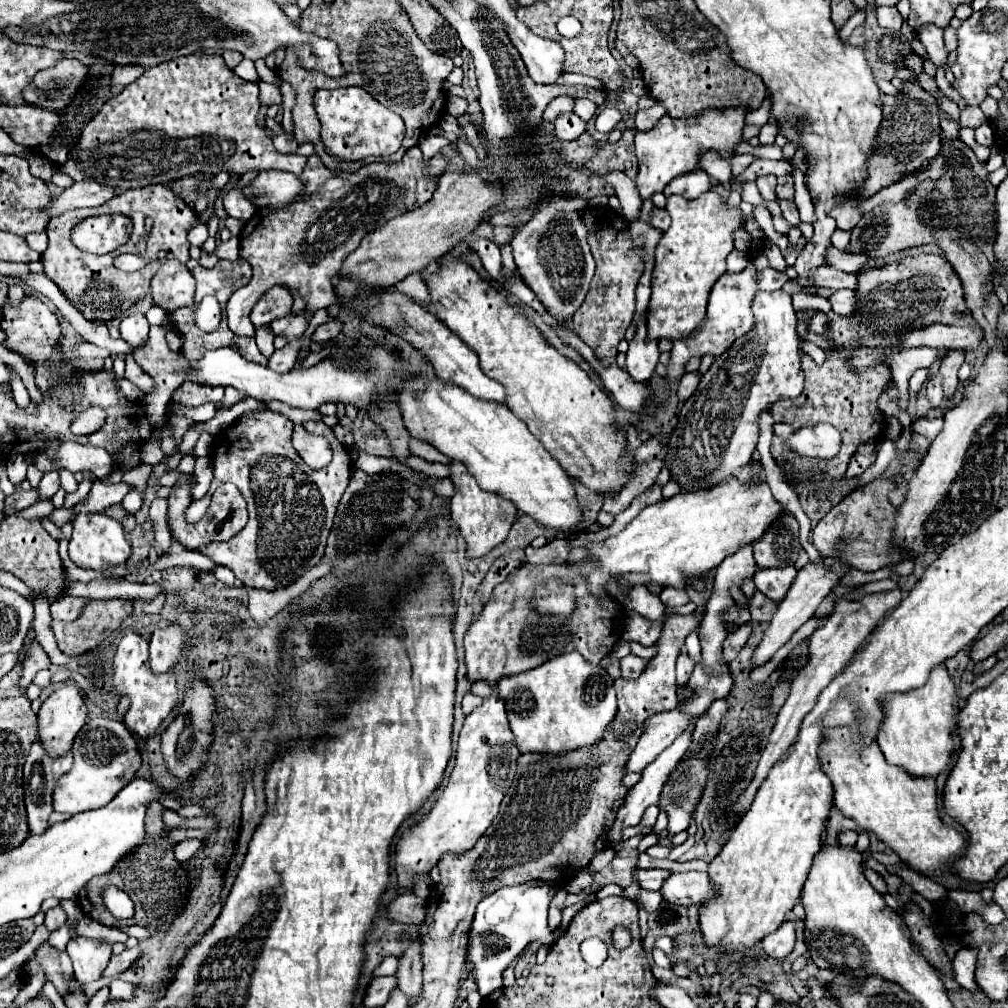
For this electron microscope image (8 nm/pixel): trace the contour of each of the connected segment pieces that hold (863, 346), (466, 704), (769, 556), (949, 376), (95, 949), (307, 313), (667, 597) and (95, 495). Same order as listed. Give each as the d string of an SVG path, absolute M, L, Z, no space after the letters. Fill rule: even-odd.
M915 255L915 257L903 257L897 263L891 265L883 265L883 267L873 267L869 271L861 271L857 273L857 303L855 303L855 311L851 315L837 315L833 311L827 313L829 317L829 325L827 325L827 343L829 343L829 351L825 351L827 359L823 365L817 365L811 355L803 353L801 357L801 369L805 373L805 387L801 391L799 397L793 399L781 399L775 401L771 405L771 417L775 421L781 423L789 423L789 425L807 425L807 423L831 423L835 425L835 429L841 433L841 451L827 459L813 459L813 467L809 469L809 479L805 479L805 485L811 491L821 491L821 489L829 489L835 483L839 483L847 471L847 465L851 461L851 457L857 453L857 449L861 445L869 445L869 443L879 443L883 441L883 429L885 429L885 419L883 413L877 407L877 399L883 393L883 389L891 383L891 367L885 363L887 355L891 351L901 351L901 347L897 345L897 339L909 331L917 331L917 329L925 329L933 323L941 323L941 325L953 325L953 321L957 319L955 313L957 311L967 311L965 303L963 303L963 289L961 289L961 281L955 275L951 263L945 257L939 255Z
M468 692L462 700L462 711L465 716L469 715L475 708L479 707L483 699L479 696Z
M781 513L769 529L753 543L755 561L759 567L787 567L793 565L799 551L799 525L791 513Z
M945 351L943 359L941 359L941 367L939 367L939 373L943 377L943 393L945 395L955 393L955 389L959 387L957 371L959 371L963 359L965 359L965 351Z
M85 937L71 939L67 949L71 953L75 979L81 985L97 981L111 957L111 947L97 939L85 939Z
M419 147L409 149L397 163L371 163L363 165L355 173L331 171L317 155L311 155L307 159L305 173L301 173L301 181L305 181L305 189L309 189L309 201L297 201L297 205L285 213L269 213L269 209L257 209L257 213L245 223L239 235L241 257L253 267L253 277L249 285L237 289L227 303L229 329L239 335L254 337L255 327L249 317L251 309L267 289L285 285L303 297L305 309L299 315L291 313L275 319L271 329L275 335L283 335L287 341L303 335L313 313L317 309L327 309L329 301L333 301L333 275L341 267L345 253L357 249L365 233L371 233L373 229L385 225L389 219L409 211L409 207L415 209L429 201L435 189L435 177L445 169L445 159L433 157L429 167L433 177L431 181L425 181Z
M663 589L659 597L665 603L665 607L669 607L669 609L689 603L689 597L687 597L687 593L683 589Z
M95 481L89 495L79 501L73 511L75 515L77 513L101 513L105 507L109 505L115 505L115 503L121 503L123 497L133 489L133 485L125 483L125 481L119 481L119 483L99 483Z

